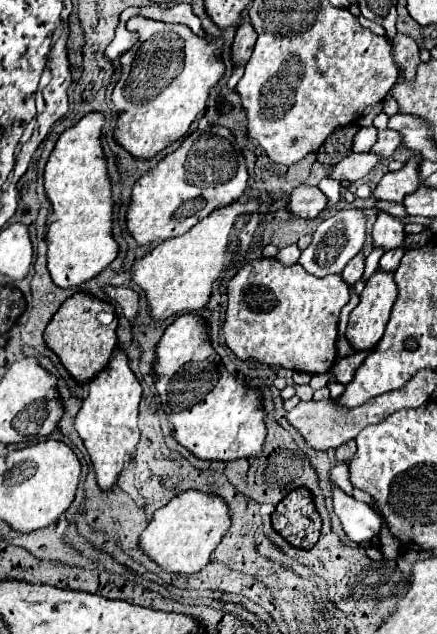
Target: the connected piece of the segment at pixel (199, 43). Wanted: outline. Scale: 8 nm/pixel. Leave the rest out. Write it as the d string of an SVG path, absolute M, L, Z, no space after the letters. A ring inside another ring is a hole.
M131 17L131 19L127 21L127 29L137 31L137 33L139 33L139 39L137 39L137 43L135 43L129 51L125 51L125 53L119 57L119 63L121 63L121 77L119 77L119 81L117 81L115 89L113 89L113 103L115 103L117 111L119 111L119 117L117 117L117 125L115 125L115 131L113 131L113 139L115 139L117 145L121 145L125 151L129 151L129 153L131 153L133 157L137 157L137 159L153 159L159 151L163 151L165 147L169 147L173 141L181 139L181 137L189 131L189 127L191 127L191 123L195 121L195 117L205 109L209 91L217 85L217 81L219 81L219 79L223 77L223 73L225 73L225 65L223 65L223 61L221 61L221 45L223 45L223 41L221 41L221 39L213 41L213 39L207 39L207 37L195 37L195 35L191 33L191 29L187 29L185 25L171 25L171 23L163 23L163 21L145 19L145 17ZM171 71L177 71L177 75L175 75L175 79L165 87L165 75L171 75Z

